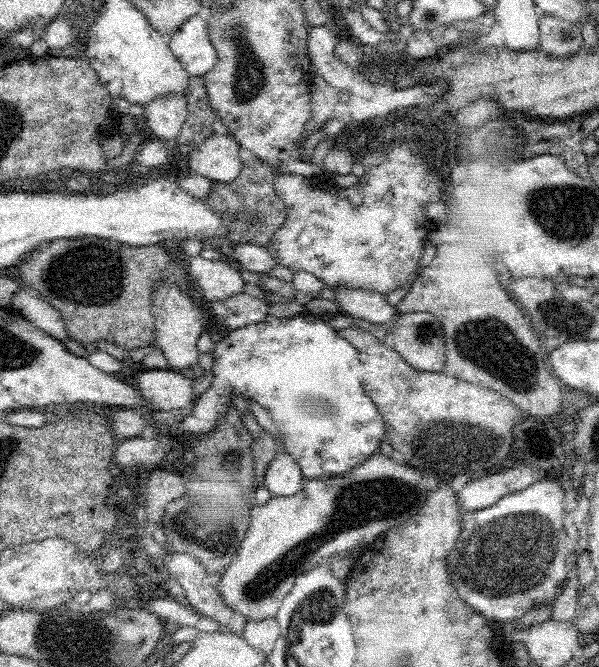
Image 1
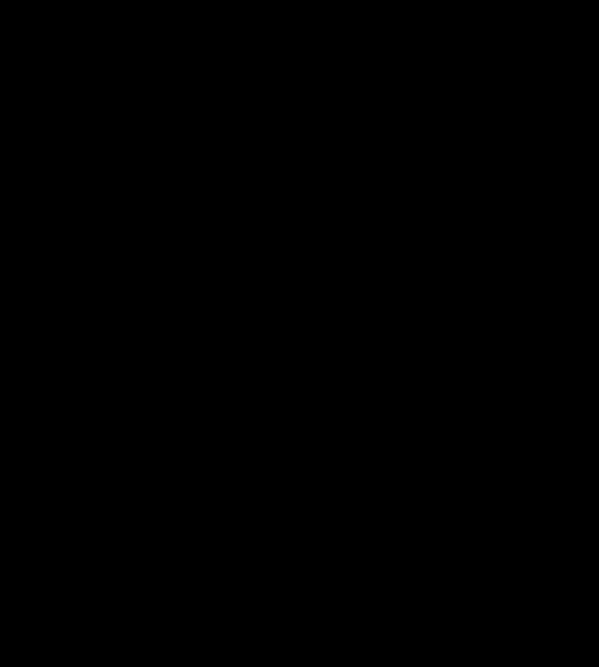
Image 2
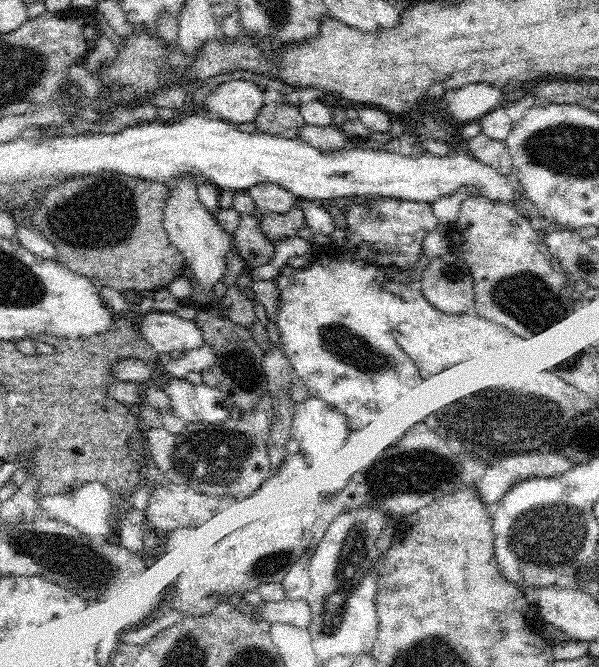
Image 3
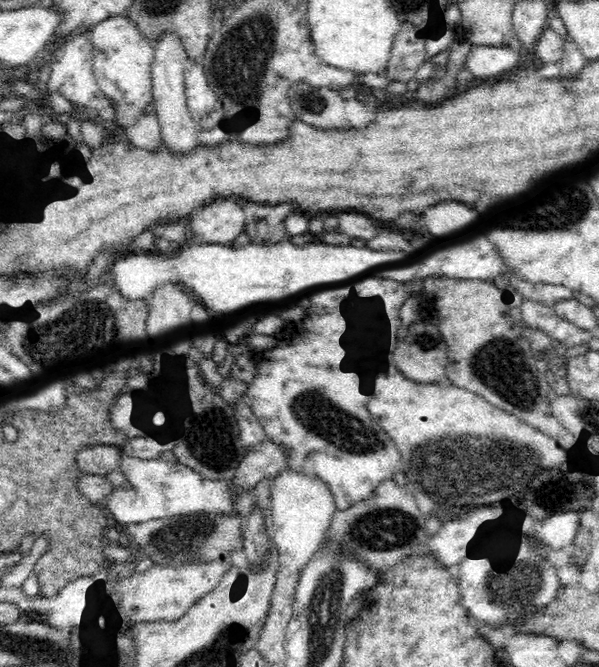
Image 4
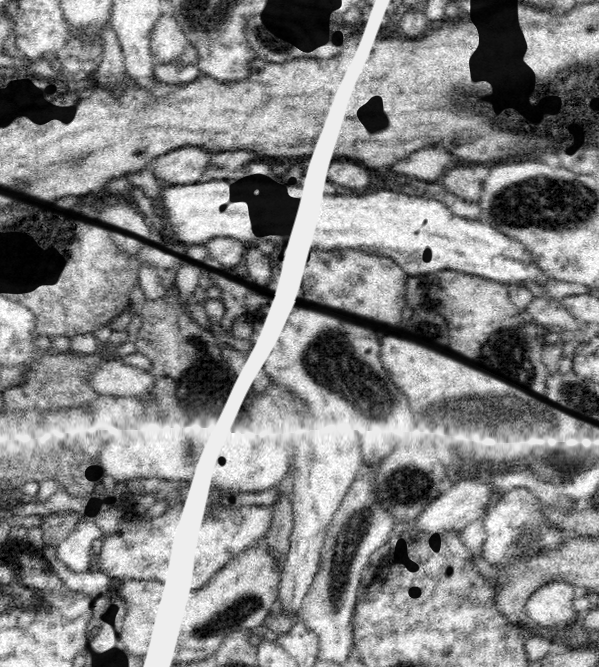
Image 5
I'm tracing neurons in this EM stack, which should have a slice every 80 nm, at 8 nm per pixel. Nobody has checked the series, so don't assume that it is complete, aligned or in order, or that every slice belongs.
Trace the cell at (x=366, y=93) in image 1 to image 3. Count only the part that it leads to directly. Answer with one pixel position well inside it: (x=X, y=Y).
(x=350, y=2)

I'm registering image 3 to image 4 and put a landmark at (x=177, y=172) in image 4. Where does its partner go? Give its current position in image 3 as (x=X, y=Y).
(x=191, y=50)

